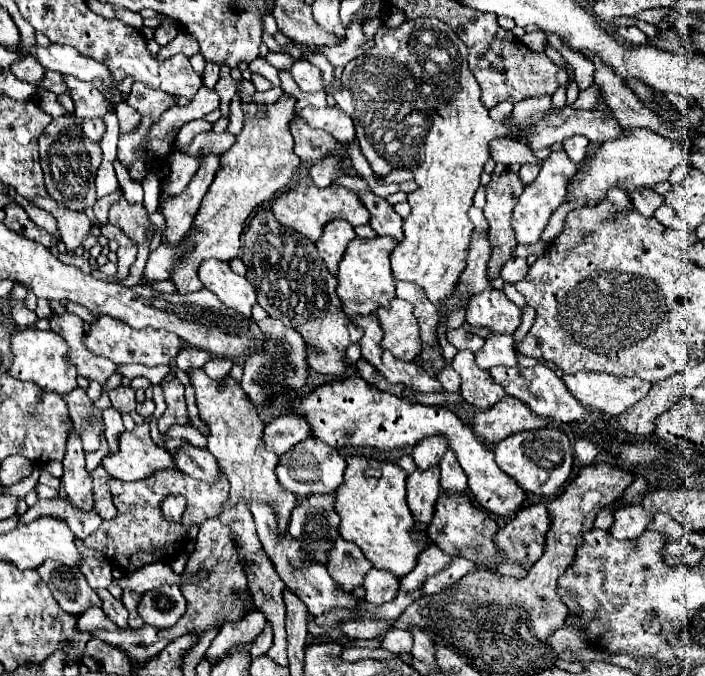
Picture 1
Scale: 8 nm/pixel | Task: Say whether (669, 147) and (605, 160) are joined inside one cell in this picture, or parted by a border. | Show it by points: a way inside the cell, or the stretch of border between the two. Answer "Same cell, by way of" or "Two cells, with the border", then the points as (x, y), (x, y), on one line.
Same cell, by way of (637, 155)

